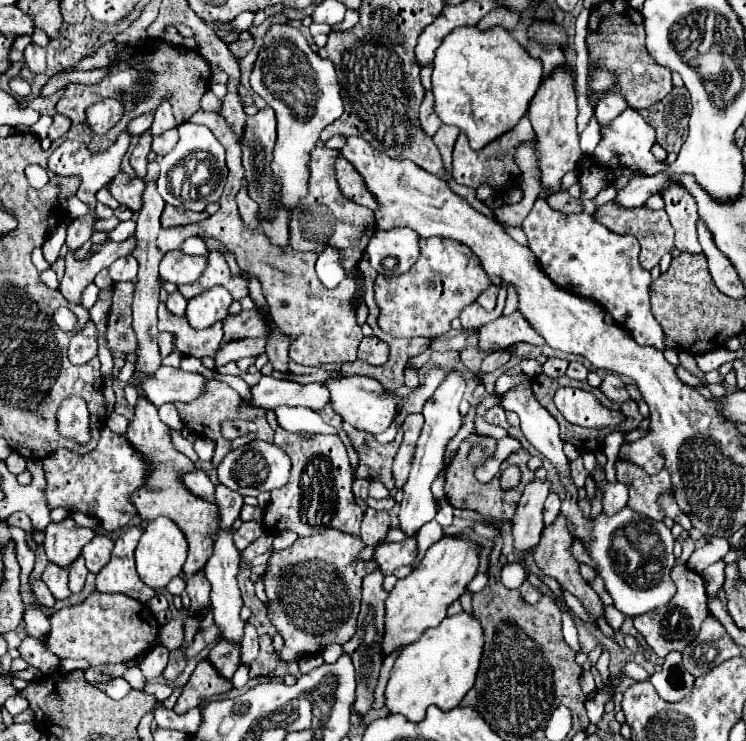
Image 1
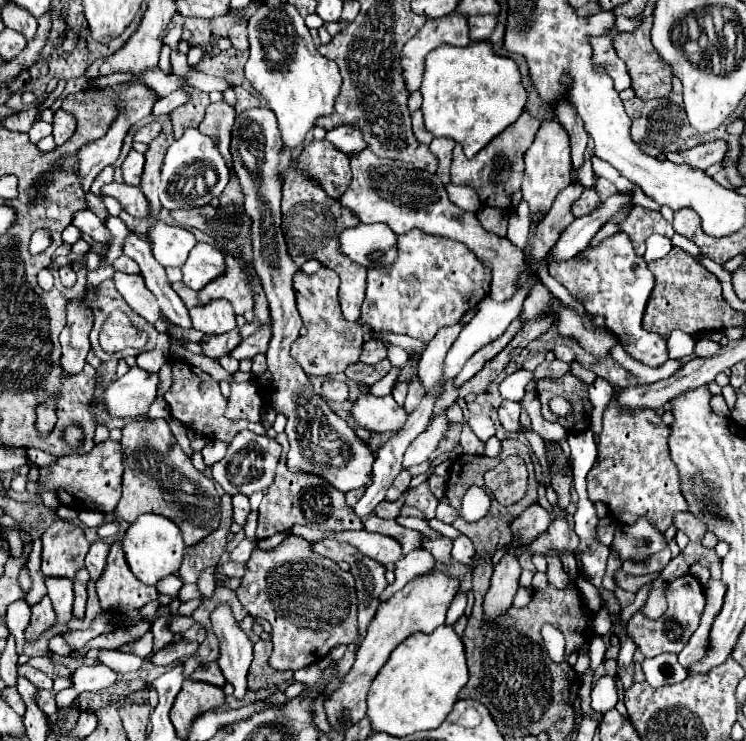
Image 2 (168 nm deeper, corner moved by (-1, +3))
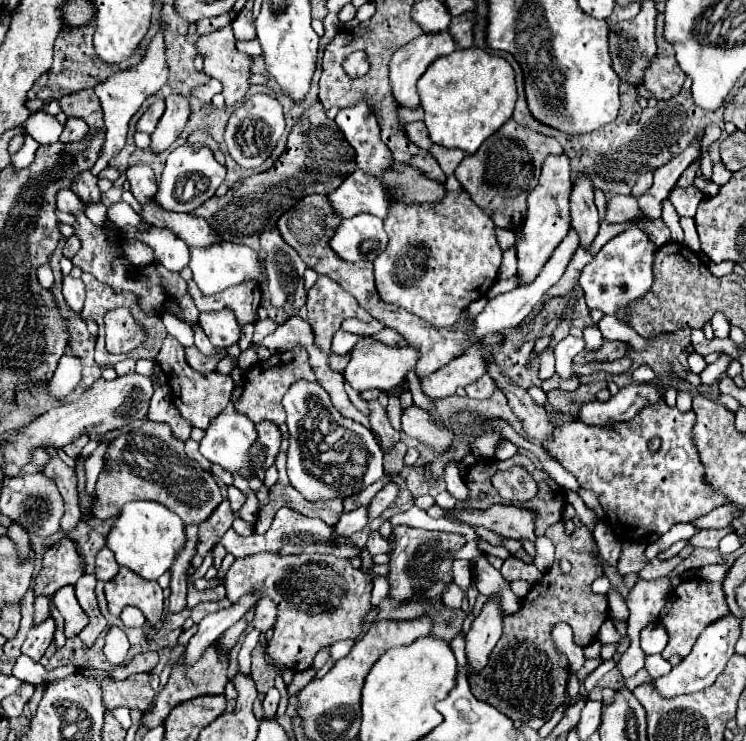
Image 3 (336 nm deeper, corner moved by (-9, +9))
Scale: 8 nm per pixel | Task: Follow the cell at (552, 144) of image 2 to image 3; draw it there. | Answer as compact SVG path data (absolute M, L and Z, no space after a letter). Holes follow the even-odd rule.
M565 154L551 156L545 160L539 184L527 198L527 216L523 220L521 236L515 242L517 250L517 278L519 286L527 286L535 280L535 276L541 272L545 262L551 258L553 250L559 246L559 242L569 232L569 196L571 196L571 180L569 180L569 160L565 160Z

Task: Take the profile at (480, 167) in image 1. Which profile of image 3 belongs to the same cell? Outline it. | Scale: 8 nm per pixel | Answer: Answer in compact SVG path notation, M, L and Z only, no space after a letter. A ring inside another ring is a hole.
M509 120L501 126L473 156L465 156L455 170L455 178L471 200L493 220L497 228L517 230L525 218L527 196L537 186L541 166L547 156L559 156L563 152L557 140L531 132L525 126Z

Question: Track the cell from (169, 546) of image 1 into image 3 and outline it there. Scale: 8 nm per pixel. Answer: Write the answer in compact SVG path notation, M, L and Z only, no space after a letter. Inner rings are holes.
M127 502L107 534L107 548L115 554L119 566L129 568L145 580L157 580L171 568L177 550L185 542L183 526L183 520L175 512L157 502Z

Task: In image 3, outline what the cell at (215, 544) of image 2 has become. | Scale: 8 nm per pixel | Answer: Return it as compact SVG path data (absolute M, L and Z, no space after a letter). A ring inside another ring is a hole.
M223 500L223 502L213 510L213 514L211 514L205 522L199 524L197 552L195 552L193 562L191 562L193 568L199 568L199 566L201 566L205 554L207 554L207 552L221 540L221 536L231 528L233 520L235 520L235 518L233 518L233 512L231 512L231 508L229 508L229 502Z

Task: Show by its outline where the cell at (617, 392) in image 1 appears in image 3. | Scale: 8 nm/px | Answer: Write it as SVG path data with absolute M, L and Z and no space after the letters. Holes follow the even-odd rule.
M665 402L647 406L635 416L631 422L617 422L606 426L587 426L582 422L571 422L565 426L557 426L553 436L543 442L543 450L549 452L567 472L571 472L581 488L593 490L601 508L607 514L607 524L613 528L621 542L637 540L647 534L665 534L673 524L679 522L693 522L699 516L715 510L717 506L725 504L725 496L713 492L713 488L705 482L705 468L701 464L699 452L693 444L693 426L695 414L693 412L679 412L677 408L669 408ZM659 436L661 448L657 454L649 452L647 442Z

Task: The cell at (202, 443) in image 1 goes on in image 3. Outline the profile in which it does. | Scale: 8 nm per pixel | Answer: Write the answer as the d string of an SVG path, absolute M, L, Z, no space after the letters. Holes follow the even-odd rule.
M230 401L229 406L221 412L221 416L215 416L205 430L205 436L199 442L199 452L211 460L213 464L219 464L223 470L231 474L239 474L245 478L253 476L253 468L249 462L249 450L257 442L257 430L255 424L241 412L235 410L234 404Z

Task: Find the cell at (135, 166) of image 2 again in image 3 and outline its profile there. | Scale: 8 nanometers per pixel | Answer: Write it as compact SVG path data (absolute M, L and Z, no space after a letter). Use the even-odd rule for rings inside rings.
M139 164L139 166L129 168L127 180L129 180L131 192L139 204L147 204L157 192L157 182L153 176L153 170L147 164Z

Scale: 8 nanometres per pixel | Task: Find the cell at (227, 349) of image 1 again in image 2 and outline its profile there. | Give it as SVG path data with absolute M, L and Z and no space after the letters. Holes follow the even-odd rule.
M261 328L255 334L251 334L249 338L245 338L229 356L243 360L243 358L253 358L259 352L267 352L267 344L271 340L271 330L269 328Z

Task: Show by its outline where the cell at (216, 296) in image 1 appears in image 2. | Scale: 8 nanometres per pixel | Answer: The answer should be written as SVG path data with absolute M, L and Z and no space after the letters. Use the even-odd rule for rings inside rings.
M225 298L211 300L205 306L195 306L189 310L189 316L191 316L193 328L201 330L203 334L223 334L237 326L233 306Z

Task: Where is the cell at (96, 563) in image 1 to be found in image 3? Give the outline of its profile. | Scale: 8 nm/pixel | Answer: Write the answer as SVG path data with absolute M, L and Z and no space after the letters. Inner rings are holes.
M109 548L99 550L97 562L95 562L95 576L97 576L97 580L109 582L109 580L113 580L117 576L117 572L119 572L119 566L115 562L113 552L109 552Z

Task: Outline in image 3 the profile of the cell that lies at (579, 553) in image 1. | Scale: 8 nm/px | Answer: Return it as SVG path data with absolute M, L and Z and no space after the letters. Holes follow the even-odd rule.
M675 556L675 558L665 560L665 562L661 562L661 560L657 560L657 558L649 560L649 562L645 564L645 580L655 580L655 578L661 578L661 576L669 576L669 574L673 572L673 568L675 568L681 560L683 560L681 556Z

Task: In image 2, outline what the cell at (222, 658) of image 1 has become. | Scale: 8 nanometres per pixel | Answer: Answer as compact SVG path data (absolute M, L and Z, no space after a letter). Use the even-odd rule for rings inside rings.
M217 660L209 662L209 664L201 664L193 674L191 674L193 680L203 680L203 682L211 682L211 684L217 684L217 686L225 686L225 676L217 664Z

